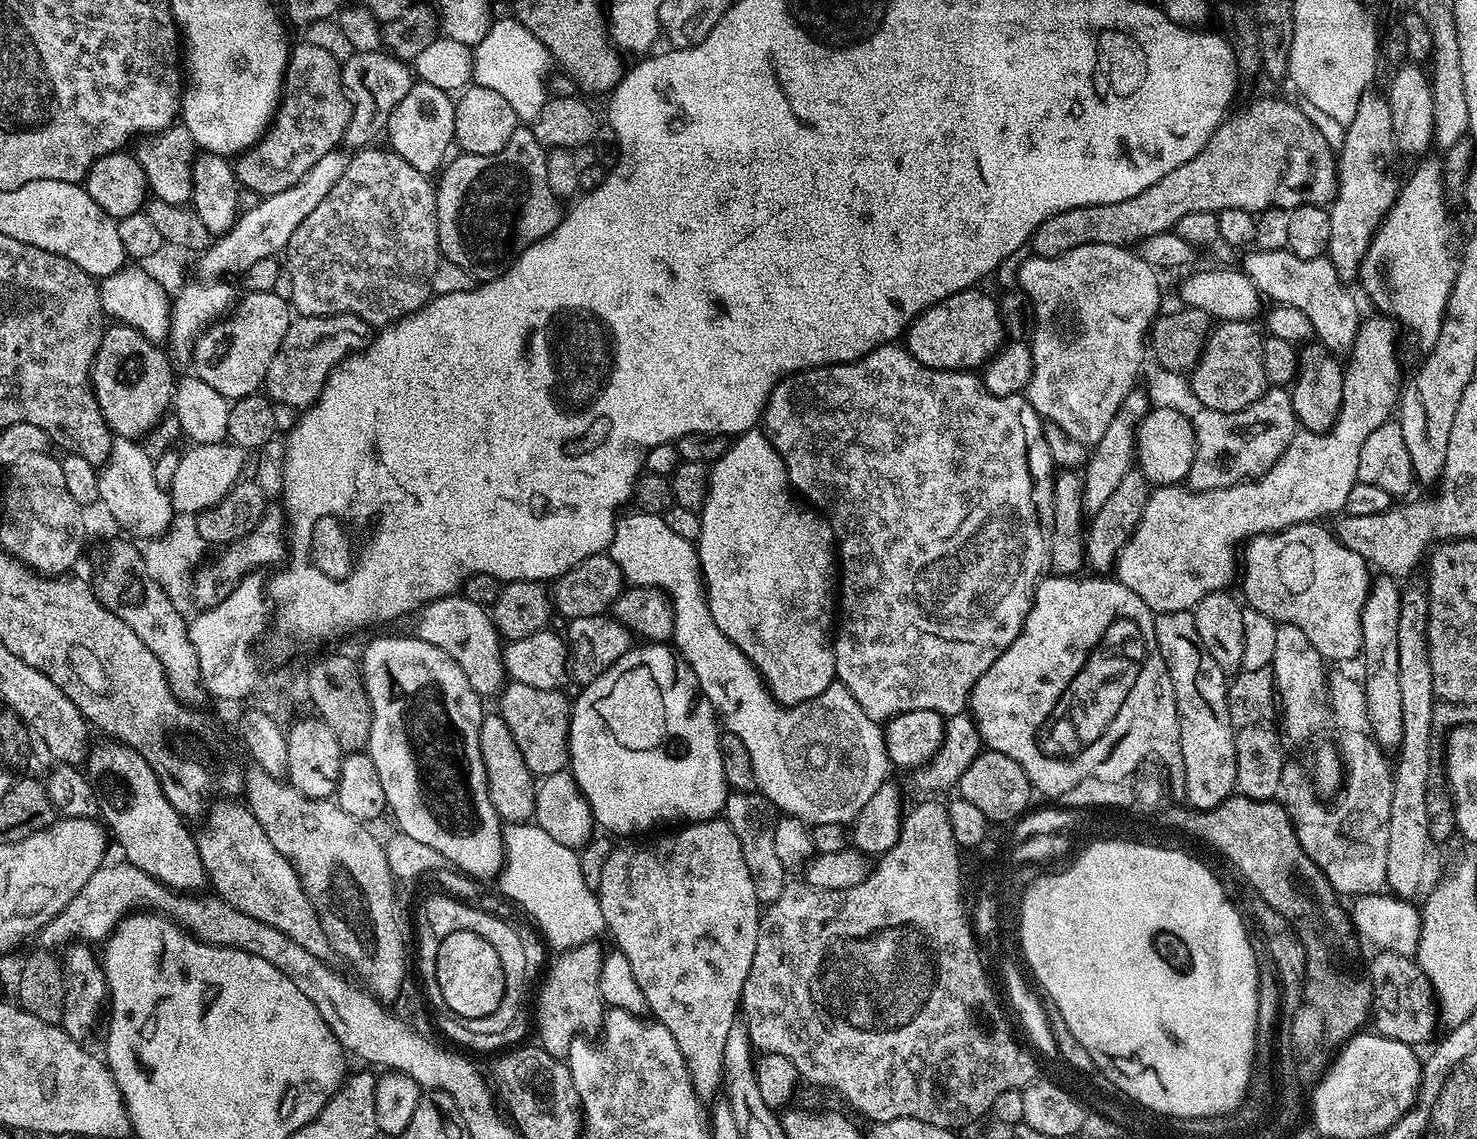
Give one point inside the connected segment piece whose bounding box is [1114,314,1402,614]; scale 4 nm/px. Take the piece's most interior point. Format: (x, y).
(1184, 546)

